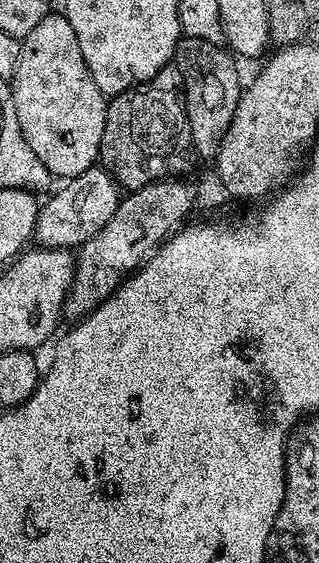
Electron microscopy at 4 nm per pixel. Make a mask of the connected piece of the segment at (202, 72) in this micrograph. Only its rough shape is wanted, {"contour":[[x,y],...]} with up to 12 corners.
{"contour":[[181,38],[192,147],[215,160],[234,121],[240,83],[231,50]]}

